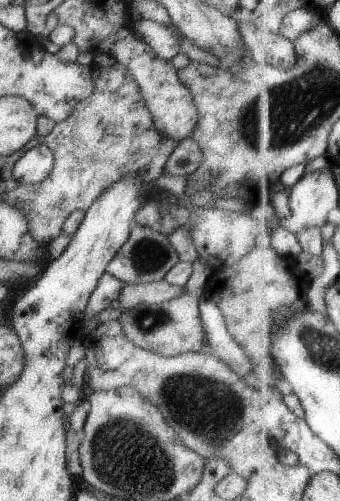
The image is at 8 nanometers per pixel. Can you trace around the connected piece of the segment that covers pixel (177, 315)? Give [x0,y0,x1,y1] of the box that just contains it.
[117,292,206,357]

